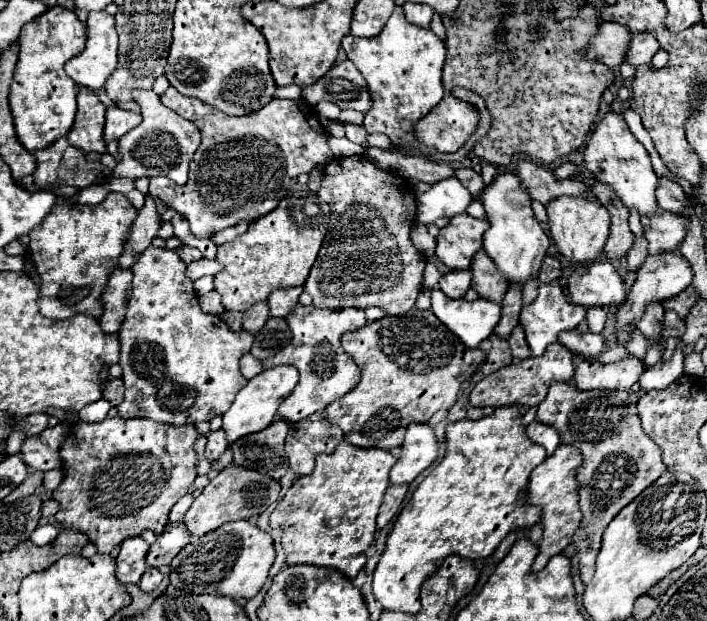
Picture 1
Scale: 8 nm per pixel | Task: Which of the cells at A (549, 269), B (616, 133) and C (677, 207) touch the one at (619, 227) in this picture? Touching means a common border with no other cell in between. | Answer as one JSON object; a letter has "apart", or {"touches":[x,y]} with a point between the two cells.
{"A":"apart","B":{"touches":[622,203]},"C":"apart"}

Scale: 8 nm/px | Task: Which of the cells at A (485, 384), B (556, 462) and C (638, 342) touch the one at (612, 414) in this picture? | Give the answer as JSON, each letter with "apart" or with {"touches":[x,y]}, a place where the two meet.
{"A":{"touches":[552,385]},"B":{"touches":[578,484]},"C":"apart"}

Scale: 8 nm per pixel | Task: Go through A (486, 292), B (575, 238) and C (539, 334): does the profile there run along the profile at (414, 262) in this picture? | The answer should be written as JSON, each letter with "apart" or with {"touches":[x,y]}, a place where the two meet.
{"A":"apart","B":"apart","C":"apart"}

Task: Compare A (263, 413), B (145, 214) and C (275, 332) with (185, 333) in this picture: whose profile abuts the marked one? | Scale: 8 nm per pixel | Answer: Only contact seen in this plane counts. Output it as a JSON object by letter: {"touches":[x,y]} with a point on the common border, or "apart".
{"A":{"touches":[234,398]},"B":{"touches":[139,254]},"C":{"touches":[251,344]}}

